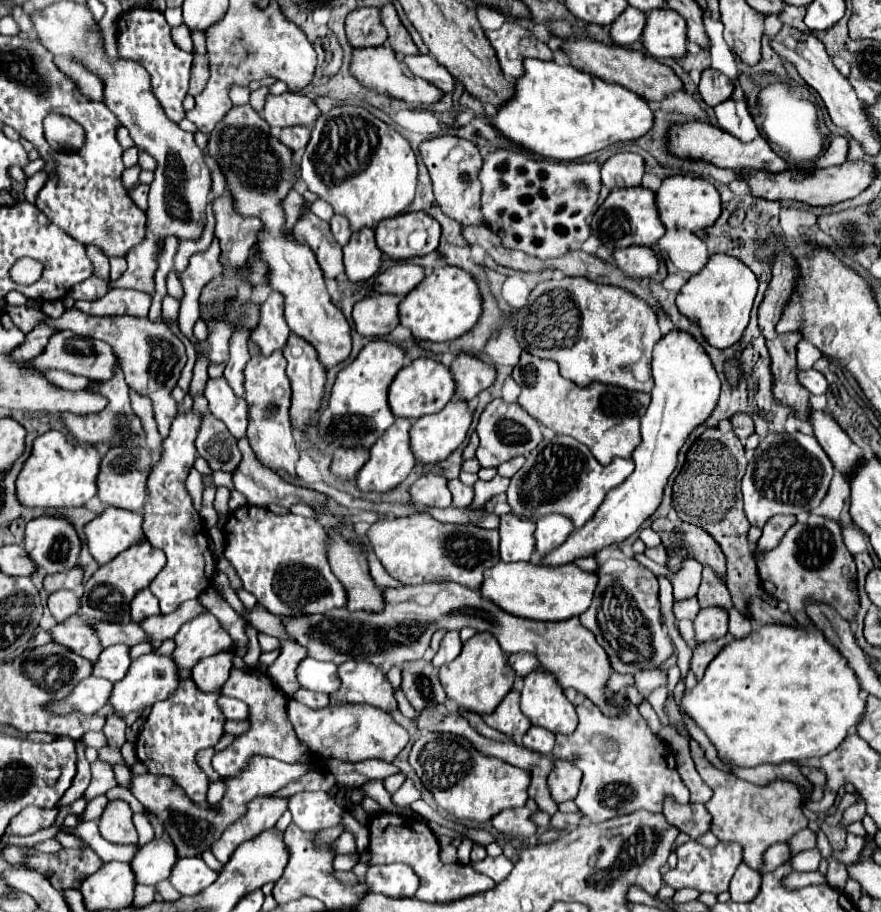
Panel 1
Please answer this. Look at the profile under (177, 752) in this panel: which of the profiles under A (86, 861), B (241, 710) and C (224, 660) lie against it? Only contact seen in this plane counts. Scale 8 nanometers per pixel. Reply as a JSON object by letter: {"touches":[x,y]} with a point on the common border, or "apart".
{"A":"apart","B":{"touches":[219,708]},"C":{"touches":[200,689]}}

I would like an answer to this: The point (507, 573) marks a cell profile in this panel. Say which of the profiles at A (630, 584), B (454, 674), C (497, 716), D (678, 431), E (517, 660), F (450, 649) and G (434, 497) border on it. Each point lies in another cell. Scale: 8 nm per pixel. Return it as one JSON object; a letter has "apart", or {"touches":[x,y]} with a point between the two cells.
{"A":{"touches":[592,595]},"B":"apart","C":"apart","D":{"touches":[553,565]},"E":"apart","F":"apart","G":"apart"}

